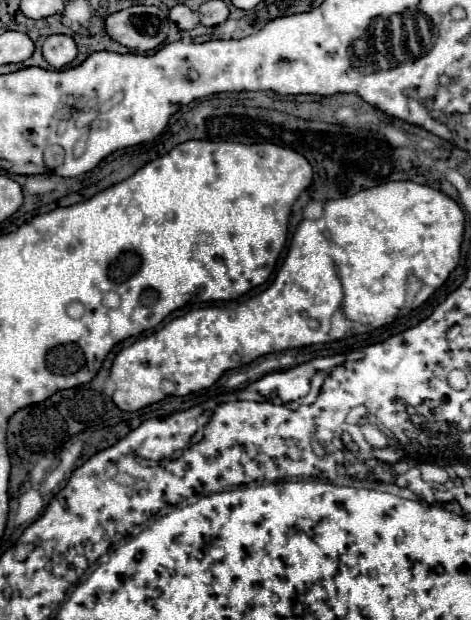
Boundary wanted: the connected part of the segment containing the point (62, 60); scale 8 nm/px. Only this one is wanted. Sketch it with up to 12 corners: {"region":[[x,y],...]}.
{"region":[[48,36],[42,54],[64,68],[78,56],[70,36]]}

